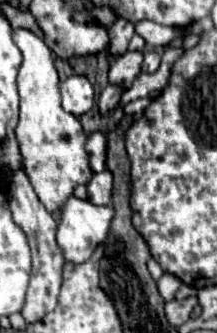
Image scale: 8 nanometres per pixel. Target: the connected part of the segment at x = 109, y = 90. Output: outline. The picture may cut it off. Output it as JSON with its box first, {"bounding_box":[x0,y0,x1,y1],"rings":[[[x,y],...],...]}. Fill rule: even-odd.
{"bounding_box":[99,85,125,115],"rings":[[[107,85],[99,97],[99,109],[101,109],[101,115],[109,115],[121,101],[125,89],[119,87],[119,85]]]}

